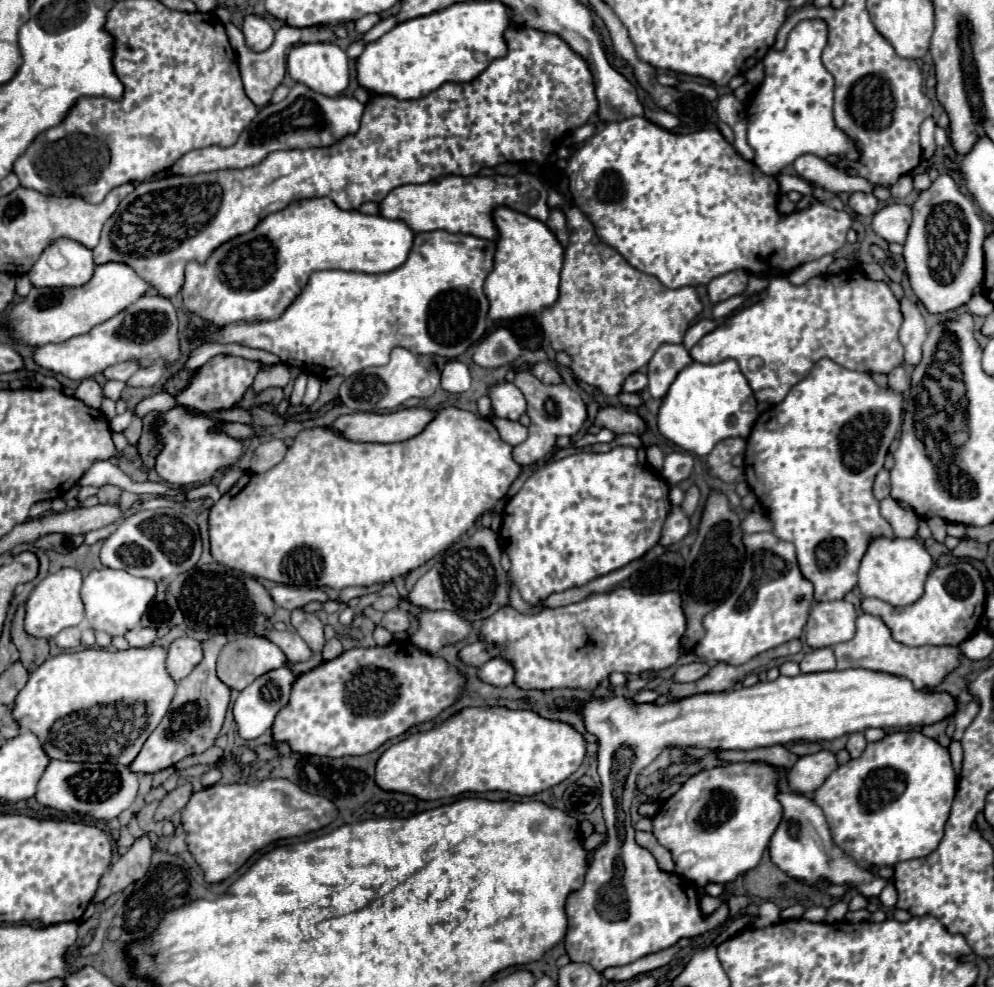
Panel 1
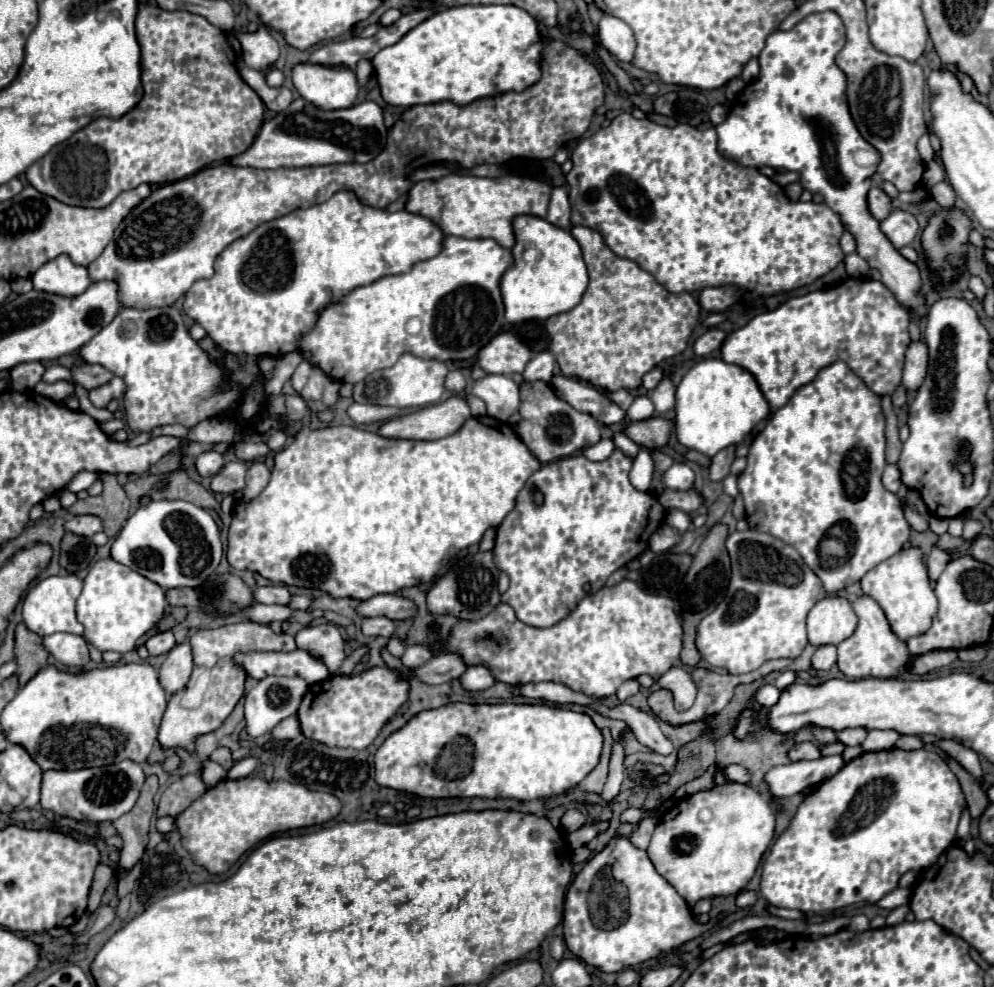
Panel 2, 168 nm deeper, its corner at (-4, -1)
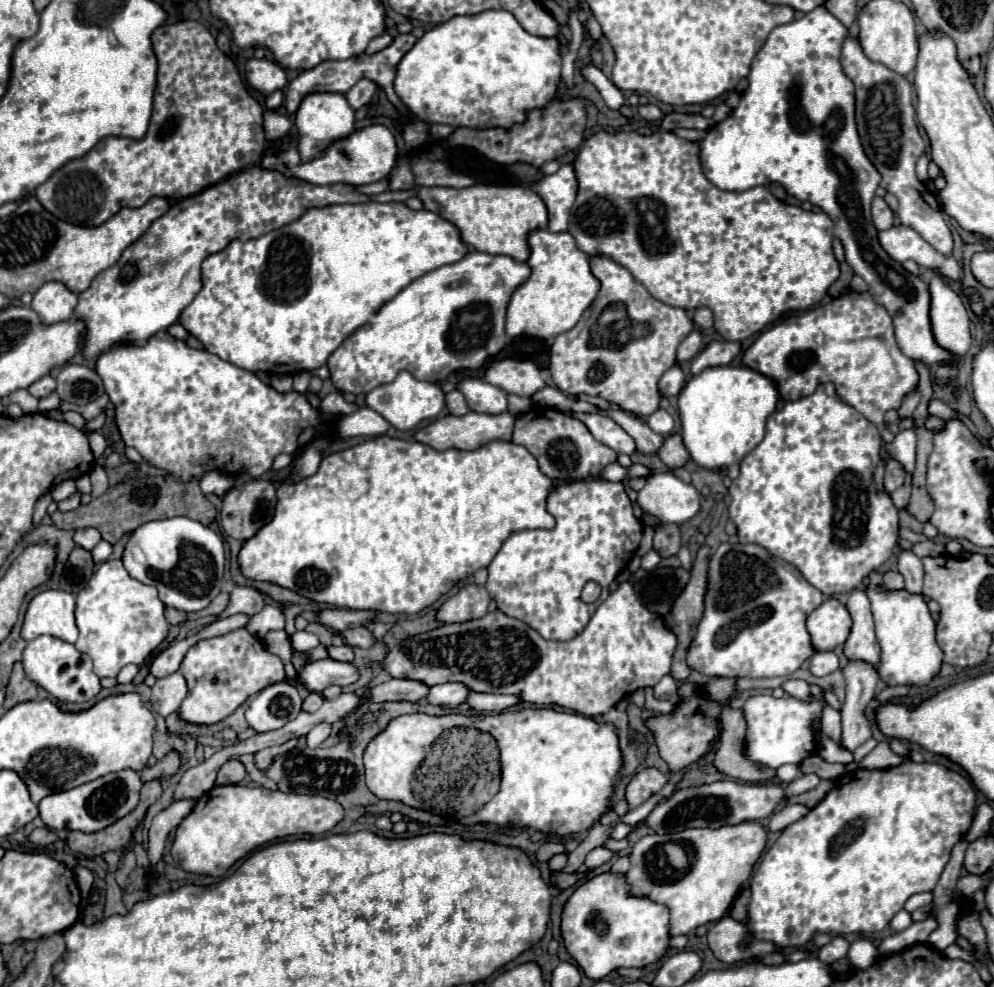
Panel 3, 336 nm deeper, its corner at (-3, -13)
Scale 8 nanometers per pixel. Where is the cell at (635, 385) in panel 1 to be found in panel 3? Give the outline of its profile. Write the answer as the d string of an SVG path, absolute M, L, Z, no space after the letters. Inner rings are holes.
M679 366L667 370L659 380L659 394L661 396L677 396L685 384L685 376Z

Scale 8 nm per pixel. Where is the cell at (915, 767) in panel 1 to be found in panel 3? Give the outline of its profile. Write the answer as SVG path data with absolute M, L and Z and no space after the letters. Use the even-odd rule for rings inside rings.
M903 762L901 766L895 768L883 768L883 770L865 770L865 768L857 768L841 778L835 780L835 786L827 792L827 796L809 810L807 816L803 816L801 820L797 820L795 824L787 826L781 836L777 838L777 842L763 854L763 858L759 860L759 866L751 878L751 904L749 904L749 922L747 926L755 932L757 938L761 940L771 940L775 944L779 944L781 948L801 948L805 946L811 936L815 932L829 932L829 934L857 934L857 932L865 932L865 934L873 934L873 932L881 932L891 918L903 908L905 900L911 894L917 892L929 892L935 888L935 884L939 882L939 876L949 860L951 848L955 846L955 842L959 842L959 838L963 838L971 826L975 814L975 792L969 784L969 780L965 780L961 774L949 770L943 764L915 764L915 762Z

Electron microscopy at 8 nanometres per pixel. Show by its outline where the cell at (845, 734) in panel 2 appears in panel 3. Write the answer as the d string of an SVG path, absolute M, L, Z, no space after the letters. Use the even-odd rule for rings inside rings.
M849 662L843 668L847 680L847 696L841 706L841 746L855 752L871 738L871 724L865 716L865 706L875 696L879 674L867 662Z

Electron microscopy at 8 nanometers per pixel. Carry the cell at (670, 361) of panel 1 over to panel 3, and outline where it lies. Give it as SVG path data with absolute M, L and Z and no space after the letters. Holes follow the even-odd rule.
M655 410L651 416L647 416L647 424L657 432L657 434L669 434L673 430L673 418L669 416L667 410Z

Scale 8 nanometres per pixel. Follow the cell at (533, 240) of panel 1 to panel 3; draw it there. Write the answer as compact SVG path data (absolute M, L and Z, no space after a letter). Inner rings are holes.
M533 230L527 238L529 242L529 268L531 276L513 292L507 306L507 324L505 332L509 336L535 336L551 338L571 330L581 314L591 306L597 296L599 282L589 270L589 256L583 254L575 238L569 232L551 234L549 230Z

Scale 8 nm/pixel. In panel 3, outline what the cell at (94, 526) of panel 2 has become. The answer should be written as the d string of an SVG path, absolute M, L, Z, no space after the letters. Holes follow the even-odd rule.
M83 528L83 530L75 530L73 540L77 546L81 546L85 550L93 550L101 542L101 534L95 528Z

